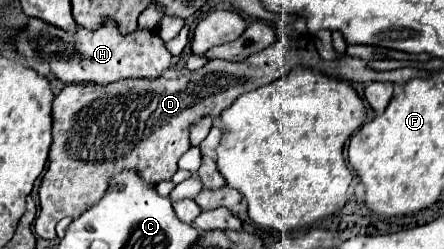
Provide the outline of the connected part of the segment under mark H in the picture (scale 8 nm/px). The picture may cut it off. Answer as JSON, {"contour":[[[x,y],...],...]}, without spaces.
{"contour":[[[28,21],[26,29],[16,37],[16,49],[26,59],[30,67],[34,65],[48,65],[48,69],[66,83],[100,83],[108,85],[118,79],[128,77],[160,77],[162,71],[170,67],[172,55],[164,49],[164,41],[152,31],[134,31],[128,37],[120,37],[116,33],[116,25],[112,27],[110,21],[104,29],[88,31],[78,29],[74,35],[44,25],[42,21]]]}

